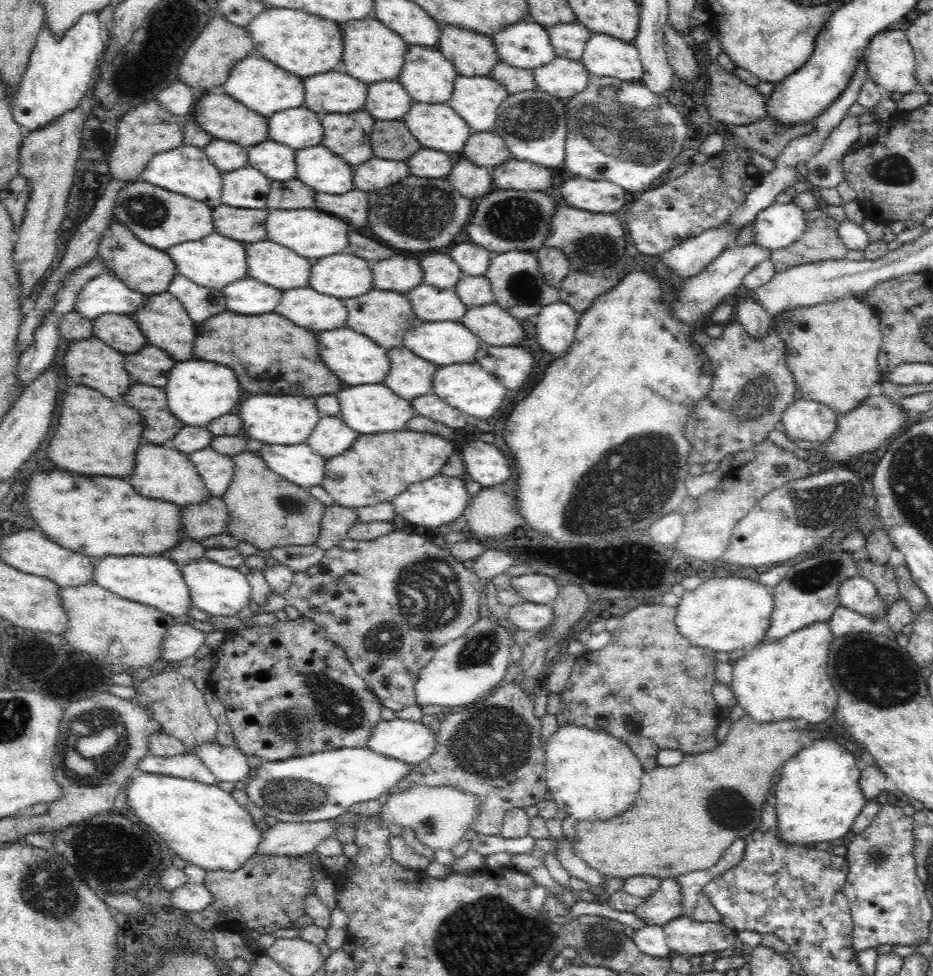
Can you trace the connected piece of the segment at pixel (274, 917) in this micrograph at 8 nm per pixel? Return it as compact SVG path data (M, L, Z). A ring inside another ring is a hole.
M254 855L252 860L248 860L248 863L244 864L240 870L236 870L236 872L226 872L226 871L208 871L206 874L206 882L204 882L205 887L214 895L214 904L212 906L208 906L208 908L204 908L201 912L188 912L188 918L192 920L192 924L195 926L199 926L199 928L203 928L204 930L224 930L230 932L244 932L244 930L250 930L257 937L263 934L270 934L276 932L276 930L280 930L280 928L289 928L291 925L298 920L301 916L305 916L307 914L305 908L305 897L308 895L315 894L315 884L313 882L313 876L316 875L317 872L313 872L313 866L311 860L308 858L308 855L300 855L300 856L278 856L278 855Z

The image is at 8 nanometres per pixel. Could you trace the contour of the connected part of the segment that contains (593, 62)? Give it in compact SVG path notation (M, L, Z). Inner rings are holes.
M592 33L580 61L592 75L599 77L616 77L623 81L643 77L643 64L636 45L616 37Z

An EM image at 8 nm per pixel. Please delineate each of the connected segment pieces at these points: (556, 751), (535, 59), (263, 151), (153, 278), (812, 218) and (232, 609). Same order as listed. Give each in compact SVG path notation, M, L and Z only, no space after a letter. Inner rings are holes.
M567 725L560 727L545 746L546 784L552 793L553 801L558 808L574 816L576 820L608 820L608 816L616 816L616 812L624 812L636 800L636 792L640 790L640 780L645 768L640 764L632 749L620 739L602 729L589 729L584 725Z
M531 19L516 21L490 39L500 60L516 68L532 71L558 57L549 42L548 30Z
M268 139L248 149L248 162L270 181L292 180L297 178L295 154L293 148Z
M114 221L100 236L97 256L103 260L107 272L119 278L128 288L142 294L160 294L168 290L169 282L177 274L177 268L167 251L144 244L125 225Z
M813 209L807 211L805 222L807 227L796 242L771 254L776 272L784 272L788 267L846 258L849 248L838 234L836 219L824 210Z
M207 557L190 561L181 567L181 576L189 588L189 598L193 606L208 612L210 616L238 616L252 600L252 587L244 573L237 568L218 564Z

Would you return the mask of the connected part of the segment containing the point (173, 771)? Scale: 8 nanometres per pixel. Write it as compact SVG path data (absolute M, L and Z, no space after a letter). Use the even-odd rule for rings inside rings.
M186 752L173 757L157 757L147 754L137 766L139 773L156 773L162 776L185 778L212 786L220 782L194 752Z

